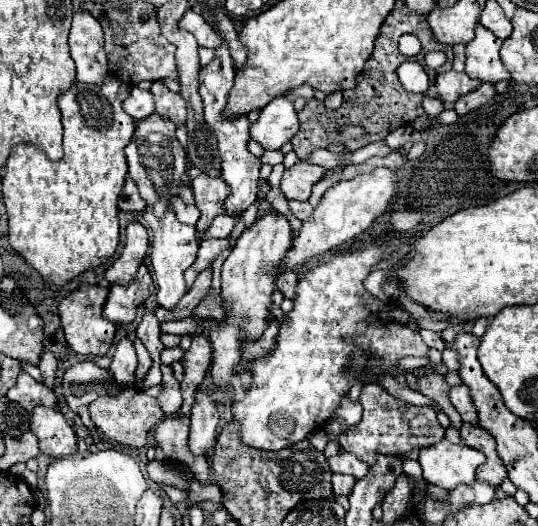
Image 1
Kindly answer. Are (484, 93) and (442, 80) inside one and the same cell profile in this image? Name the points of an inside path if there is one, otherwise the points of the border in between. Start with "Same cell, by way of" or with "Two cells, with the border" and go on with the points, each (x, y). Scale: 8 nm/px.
Two cells, with the border (454, 103), (456, 103), (456, 100), (458, 98), (464, 96), (464, 94), (468, 94), (468, 92), (473, 92), (474, 90), (477, 90), (483, 83)

